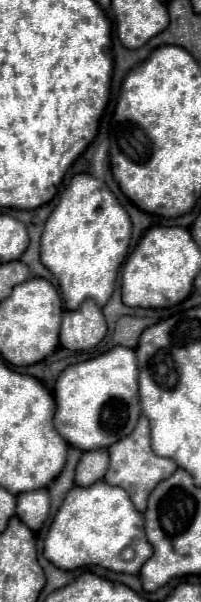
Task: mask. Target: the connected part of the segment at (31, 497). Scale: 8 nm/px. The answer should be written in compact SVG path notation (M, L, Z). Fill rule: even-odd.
M36 489L18 495L18 509L16 515L30 525L32 531L38 531L50 513L50 497L46 489Z

